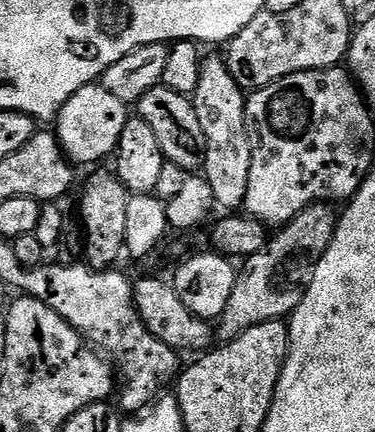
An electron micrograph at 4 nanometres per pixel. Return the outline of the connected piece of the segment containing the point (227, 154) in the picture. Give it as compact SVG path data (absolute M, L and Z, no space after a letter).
M223 57L203 59L202 76L198 76L198 88L192 103L198 112L198 124L202 124L202 132L206 136L206 161L202 176L210 184L219 209L224 209L224 212L239 211L250 184L254 134L246 109L246 91L234 80Z

